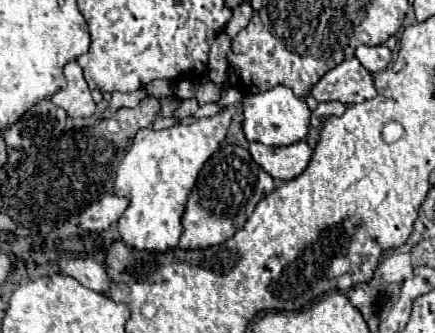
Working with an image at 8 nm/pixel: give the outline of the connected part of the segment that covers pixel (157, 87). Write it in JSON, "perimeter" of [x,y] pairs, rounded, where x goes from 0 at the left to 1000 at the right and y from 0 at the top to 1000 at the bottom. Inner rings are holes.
{"perimeter":[[[352,240],[333,258],[333,276],[347,288],[361,288],[361,294],[379,294],[379,288],[398,282],[398,252],[389,240]]]}

